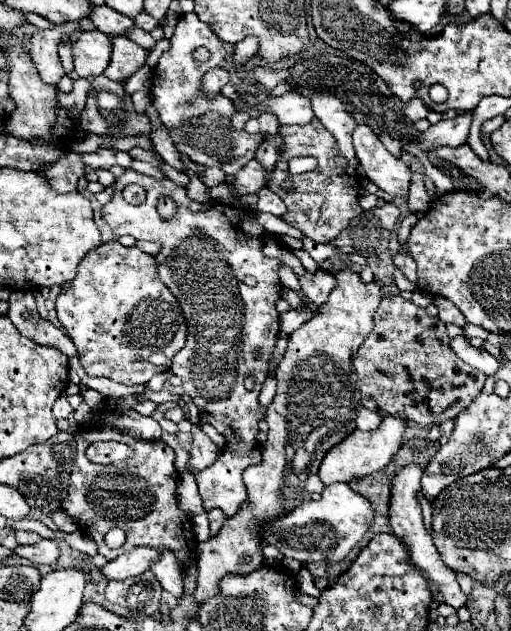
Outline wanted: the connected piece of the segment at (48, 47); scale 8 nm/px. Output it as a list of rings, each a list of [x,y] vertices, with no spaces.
[[[61,26],[51,28],[51,30],[37,30],[37,34],[31,38],[31,46],[29,46],[31,60],[33,60],[41,80],[49,86],[57,86],[59,80],[67,74],[57,56],[57,46],[61,42],[61,36],[63,36]]]

